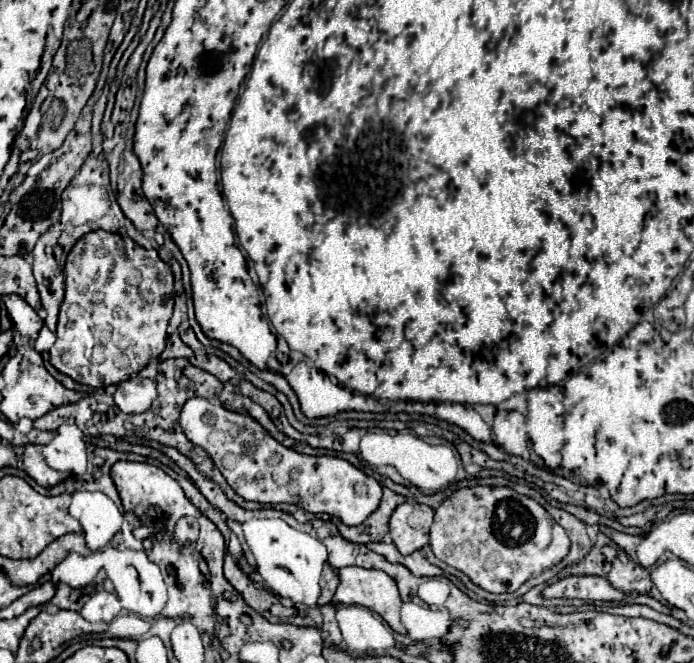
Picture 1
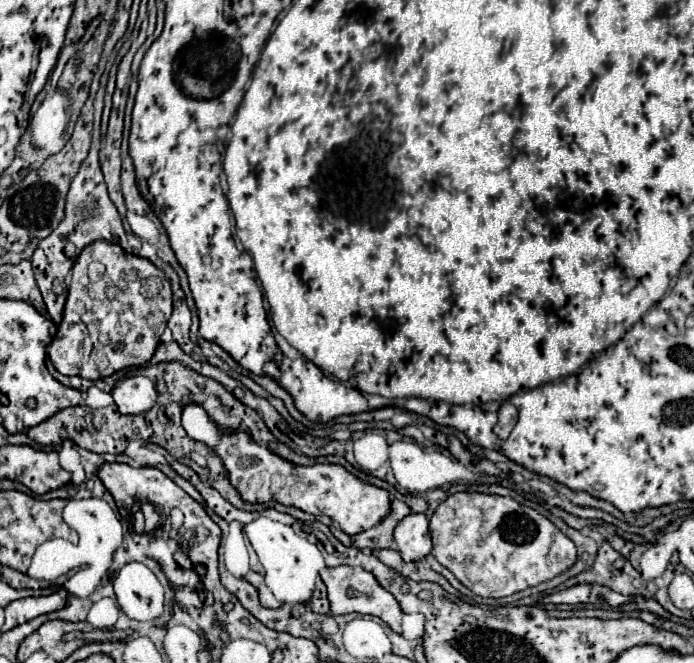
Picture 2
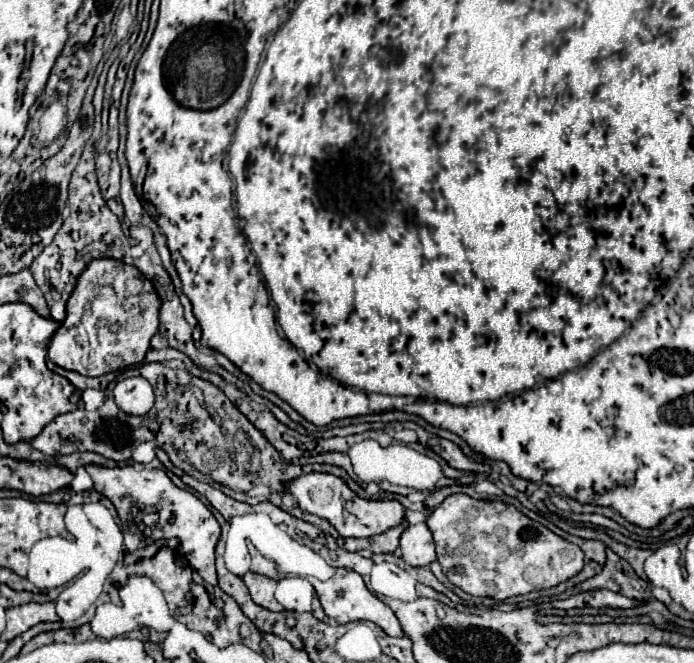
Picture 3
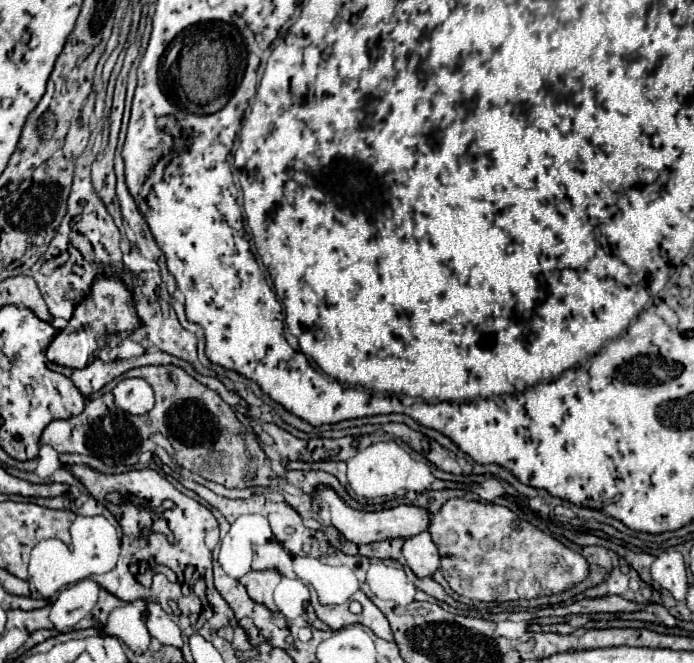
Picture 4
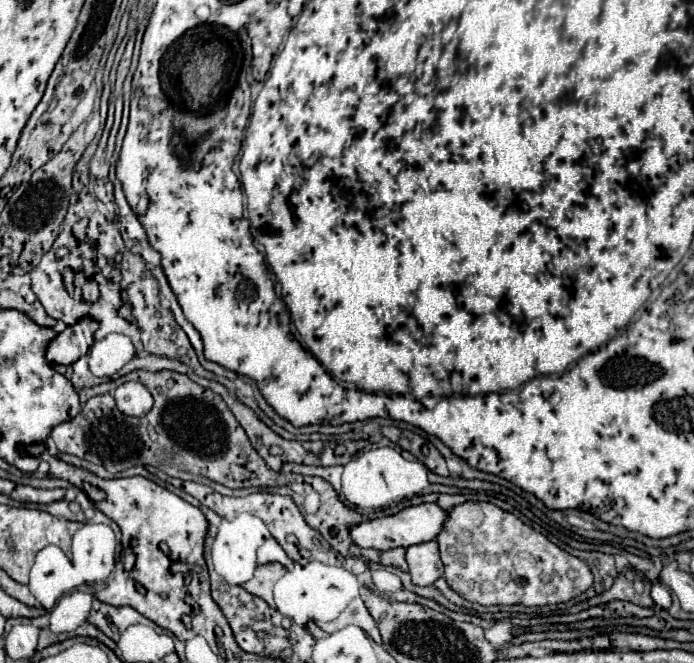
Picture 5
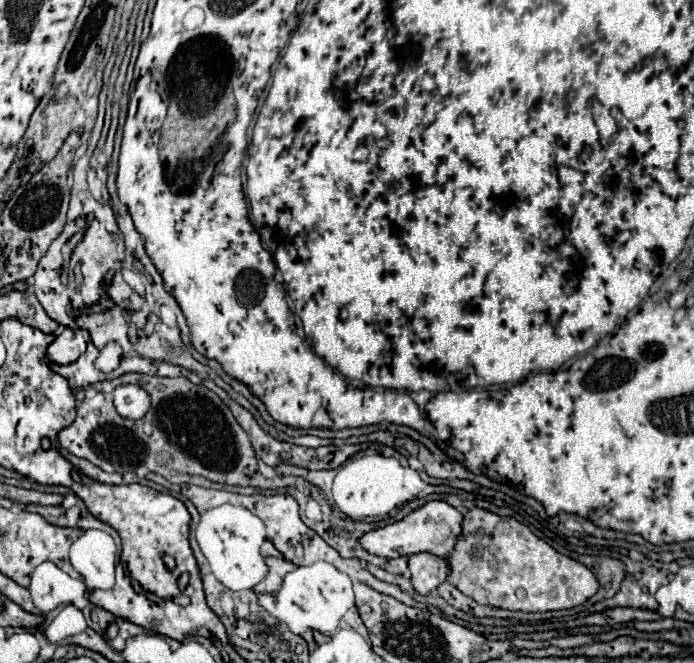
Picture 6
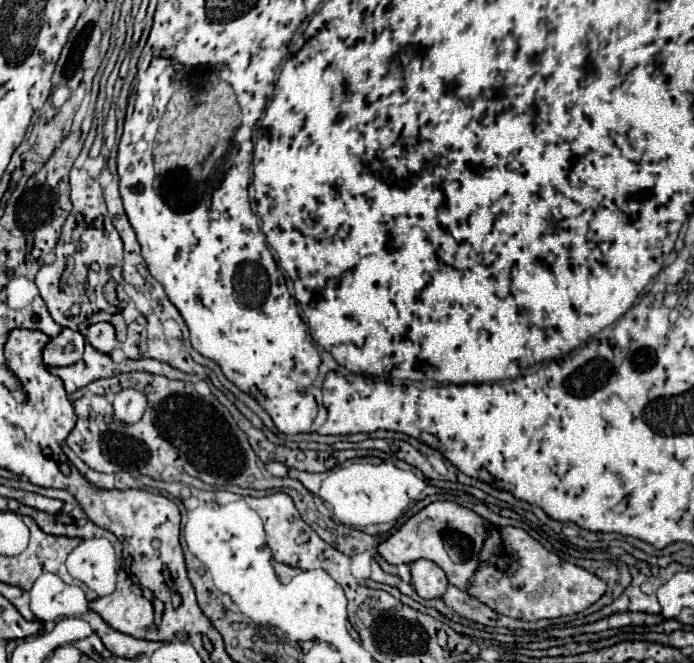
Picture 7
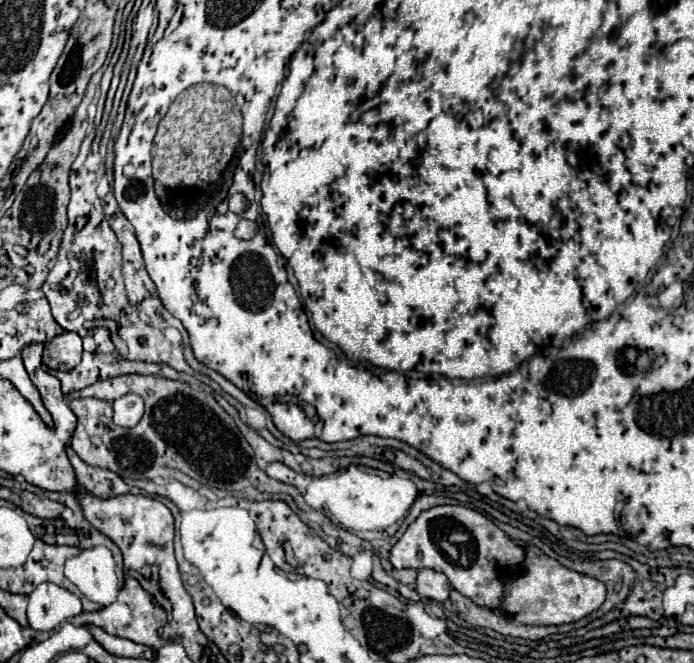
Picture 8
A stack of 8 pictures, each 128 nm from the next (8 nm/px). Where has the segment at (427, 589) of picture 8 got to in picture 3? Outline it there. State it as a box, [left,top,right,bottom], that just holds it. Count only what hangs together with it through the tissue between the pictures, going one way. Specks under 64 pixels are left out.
[400,524,436,568]

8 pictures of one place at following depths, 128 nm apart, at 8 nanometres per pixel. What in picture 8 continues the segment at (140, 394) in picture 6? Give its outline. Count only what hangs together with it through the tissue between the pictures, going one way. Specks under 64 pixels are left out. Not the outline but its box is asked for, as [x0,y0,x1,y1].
[114,394,144,428]

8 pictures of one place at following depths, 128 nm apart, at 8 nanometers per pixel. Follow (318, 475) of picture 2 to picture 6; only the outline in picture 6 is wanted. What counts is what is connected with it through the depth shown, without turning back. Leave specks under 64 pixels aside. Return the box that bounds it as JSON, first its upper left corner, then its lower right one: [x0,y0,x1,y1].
[360,500,462,564]

